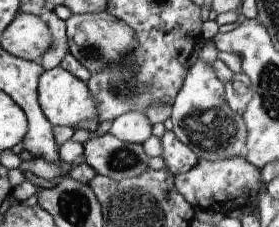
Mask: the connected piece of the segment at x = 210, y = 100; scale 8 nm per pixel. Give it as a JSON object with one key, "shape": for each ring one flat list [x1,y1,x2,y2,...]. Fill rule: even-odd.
{"shape":[[207,40,199,60,190,67,185,82,172,104,170,114,173,133,197,155,198,160,218,161,246,157,248,130,241,114,232,111,224,97,224,83,215,76,210,63,216,60,218,50]]}

